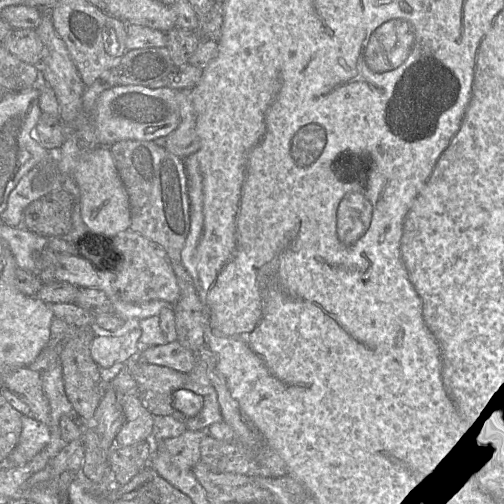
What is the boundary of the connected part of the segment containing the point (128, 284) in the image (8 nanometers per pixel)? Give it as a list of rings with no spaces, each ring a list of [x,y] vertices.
[[[127,229],[111,237],[109,241],[103,238],[93,240],[94,244],[97,242],[103,245],[103,247],[105,247],[105,244],[114,244],[114,246],[110,246],[110,253],[104,253],[104,249],[102,249],[102,255],[93,256],[93,259],[96,263],[95,268],[100,268],[101,271],[113,271],[116,274],[115,286],[121,300],[133,304],[145,304],[160,300],[168,302],[170,305],[174,305],[179,300],[180,289],[171,263],[163,249],[159,248],[153,241]]]

